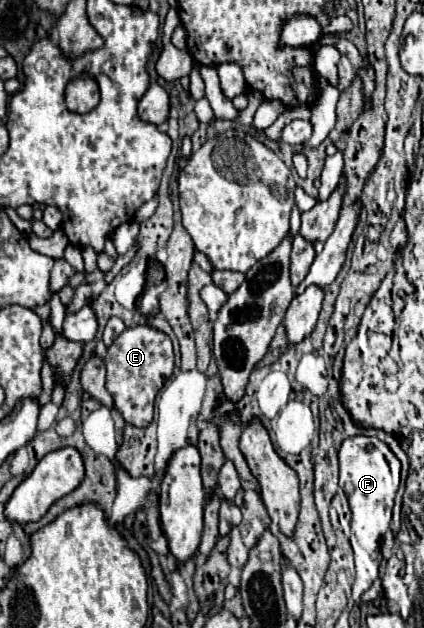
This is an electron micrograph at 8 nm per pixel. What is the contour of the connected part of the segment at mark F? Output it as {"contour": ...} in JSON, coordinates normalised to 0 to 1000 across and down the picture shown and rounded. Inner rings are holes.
{"contour":[[[830,694],[830,697],[816,697],[797,718],[797,736],[800,774],[816,783],[821,799],[825,799],[825,812],[830,812],[830,854],[825,854],[825,866],[835,873],[835,889],[840,889],[840,927],[830,933],[830,955],[840,959],[849,952],[849,946],[863,943],[877,933],[877,927],[892,920],[892,901],[901,895],[896,869],[901,869],[906,850],[917,842],[925,825],[929,795],[946,766],[946,737],[925,723],[925,717],[901,701],[892,701],[887,694]]]}

